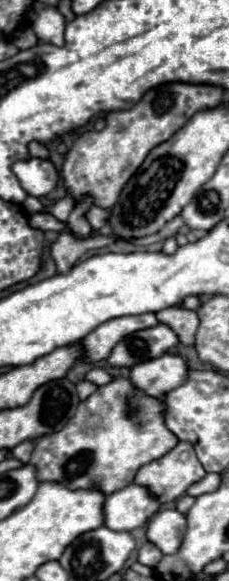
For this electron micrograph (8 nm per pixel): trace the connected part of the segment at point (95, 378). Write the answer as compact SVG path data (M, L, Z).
M94 367L86 377L88 377L88 381L96 383L98 387L100 387L100 385L106 385L106 383L110 383L110 381L112 381L112 377L110 377L104 369L98 369L98 367Z

